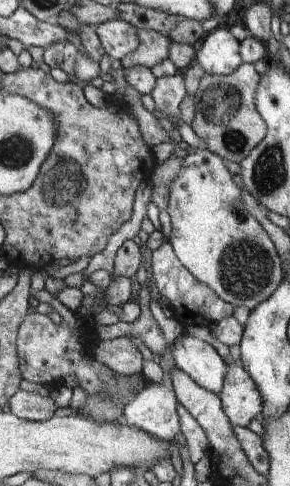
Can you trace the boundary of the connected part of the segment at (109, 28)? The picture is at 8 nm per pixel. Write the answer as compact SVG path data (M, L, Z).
M119 17L99 24L96 26L96 32L106 53L115 59L133 53L140 44L138 29Z

